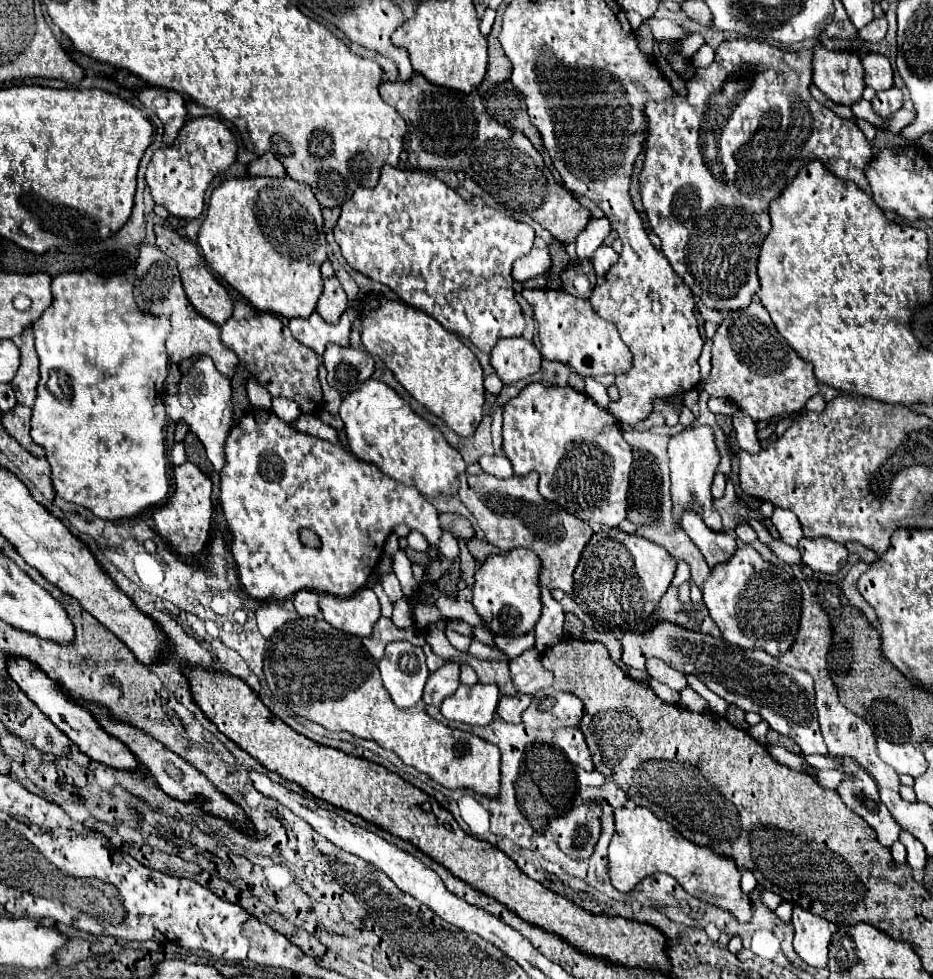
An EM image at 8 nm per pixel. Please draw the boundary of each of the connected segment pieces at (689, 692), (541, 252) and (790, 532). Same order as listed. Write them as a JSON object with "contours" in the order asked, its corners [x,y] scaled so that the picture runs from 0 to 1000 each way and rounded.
{"contours":[[[[734,703],[734,705],[730,705],[728,707],[730,709],[730,713],[728,713],[728,719],[734,723],[734,725],[738,725],[738,727],[758,727],[760,725],[760,721],[758,721],[758,717],[743,705],[743,703]]],[[[576,243],[576,247],[569,253],[569,257],[552,268],[552,272],[550,272],[550,286],[563,288],[567,284],[584,280],[588,274],[591,274],[588,255],[586,255],[584,247],[580,243]]],[[[831,519],[829,527],[826,527],[829,537],[833,539],[833,543],[837,545],[837,552],[846,558],[854,558],[856,552],[861,550],[861,541],[859,535],[854,531],[854,527],[848,521],[841,519]]]]}

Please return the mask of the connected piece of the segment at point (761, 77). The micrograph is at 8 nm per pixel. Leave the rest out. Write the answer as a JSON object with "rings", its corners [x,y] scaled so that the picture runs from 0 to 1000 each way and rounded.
{"rings":[[[777,41],[773,47],[766,51],[766,61],[758,69],[747,69],[745,76],[734,84],[736,96],[721,96],[713,104],[693,104],[691,106],[691,121],[696,127],[696,137],[693,137],[693,157],[689,172],[685,176],[685,190],[687,190],[687,204],[691,219],[698,227],[700,237],[708,243],[708,255],[721,276],[732,284],[732,288],[741,294],[743,302],[749,304],[758,315],[771,317],[771,319],[786,319],[792,315],[798,315],[805,311],[807,302],[814,296],[814,282],[811,282],[811,264],[814,264],[814,253],[816,247],[820,245],[820,239],[824,239],[826,227],[824,227],[824,206],[837,200],[841,190],[854,180],[854,176],[867,165],[867,163],[878,163],[884,168],[884,172],[895,178],[901,184],[912,184],[916,186],[923,194],[931,194],[929,182],[927,182],[927,168],[936,159],[934,147],[929,145],[927,137],[919,131],[914,123],[899,121],[893,116],[886,108],[878,106],[876,102],[869,100],[867,96],[867,86],[869,86],[869,55],[871,51],[861,51],[861,53],[839,53],[833,47],[826,47],[822,43],[811,43],[811,41]]]}

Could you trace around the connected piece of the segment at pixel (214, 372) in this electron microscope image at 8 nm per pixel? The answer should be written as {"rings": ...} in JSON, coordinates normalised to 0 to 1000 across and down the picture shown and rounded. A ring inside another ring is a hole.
{"rings":[[[224,364],[211,366],[205,378],[192,390],[192,404],[176,406],[177,421],[180,428],[191,431],[198,429],[207,443],[211,443],[222,460],[222,468],[235,482],[239,478],[239,456],[241,447],[250,435],[250,411],[248,411],[248,388],[237,382]],[[194,407],[194,409],[192,409]]]}

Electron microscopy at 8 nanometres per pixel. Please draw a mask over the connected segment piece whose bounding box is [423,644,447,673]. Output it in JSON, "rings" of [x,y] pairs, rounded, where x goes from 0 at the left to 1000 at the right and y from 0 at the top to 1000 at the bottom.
{"rings":[[[456,658],[453,660],[453,665],[456,666],[457,670],[457,679],[461,685],[461,687],[464,687],[468,682],[472,682],[477,678],[479,674],[468,670],[461,662],[460,658]]]}

